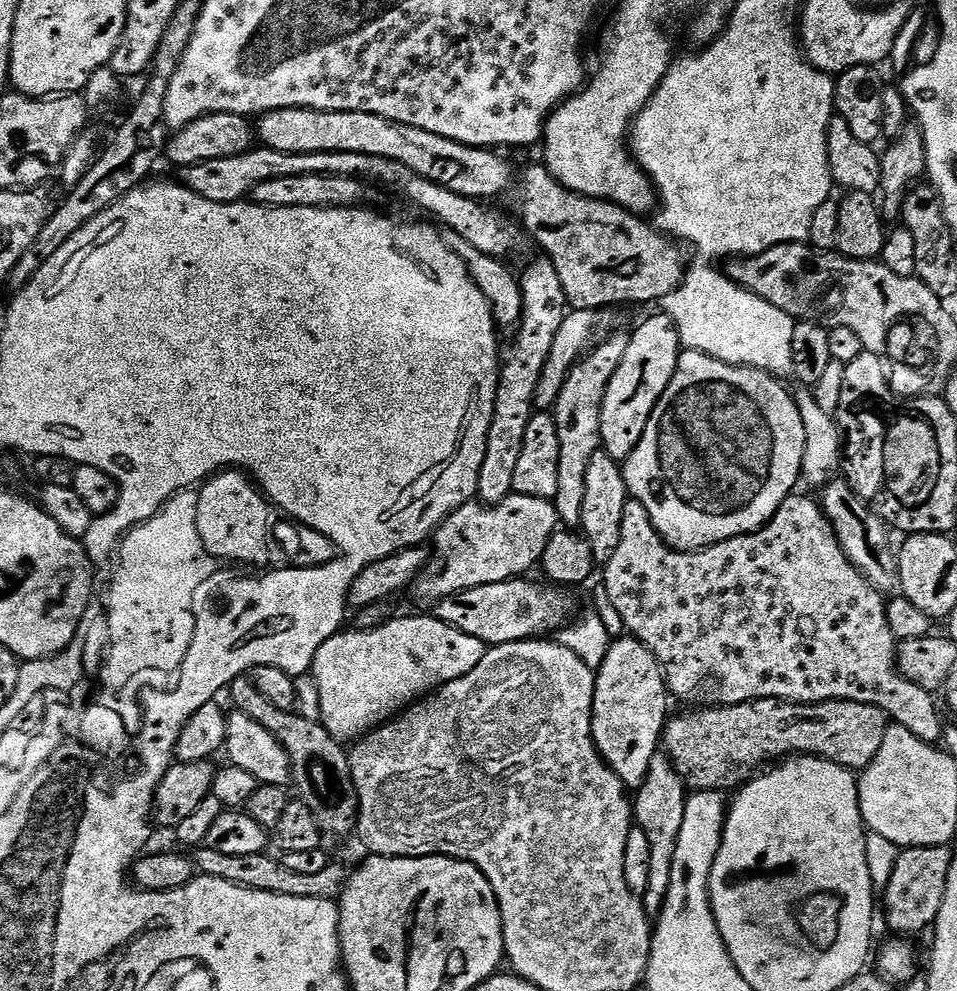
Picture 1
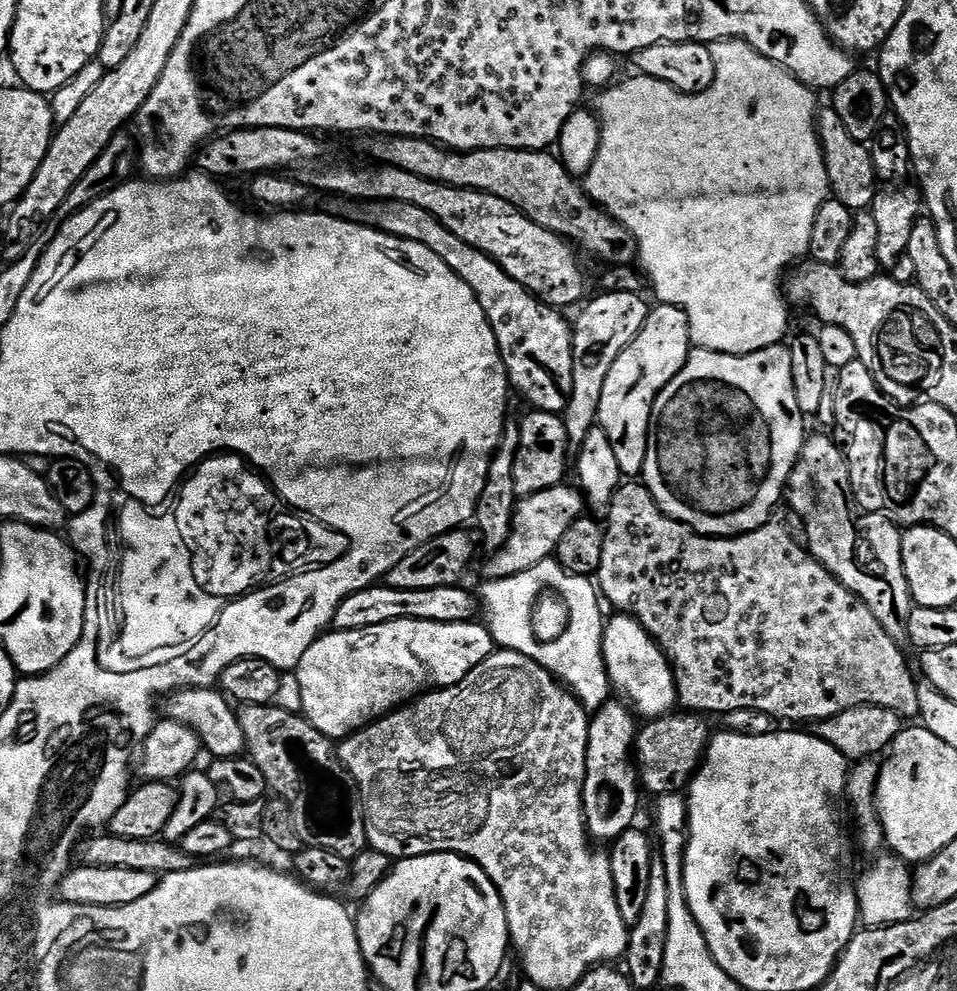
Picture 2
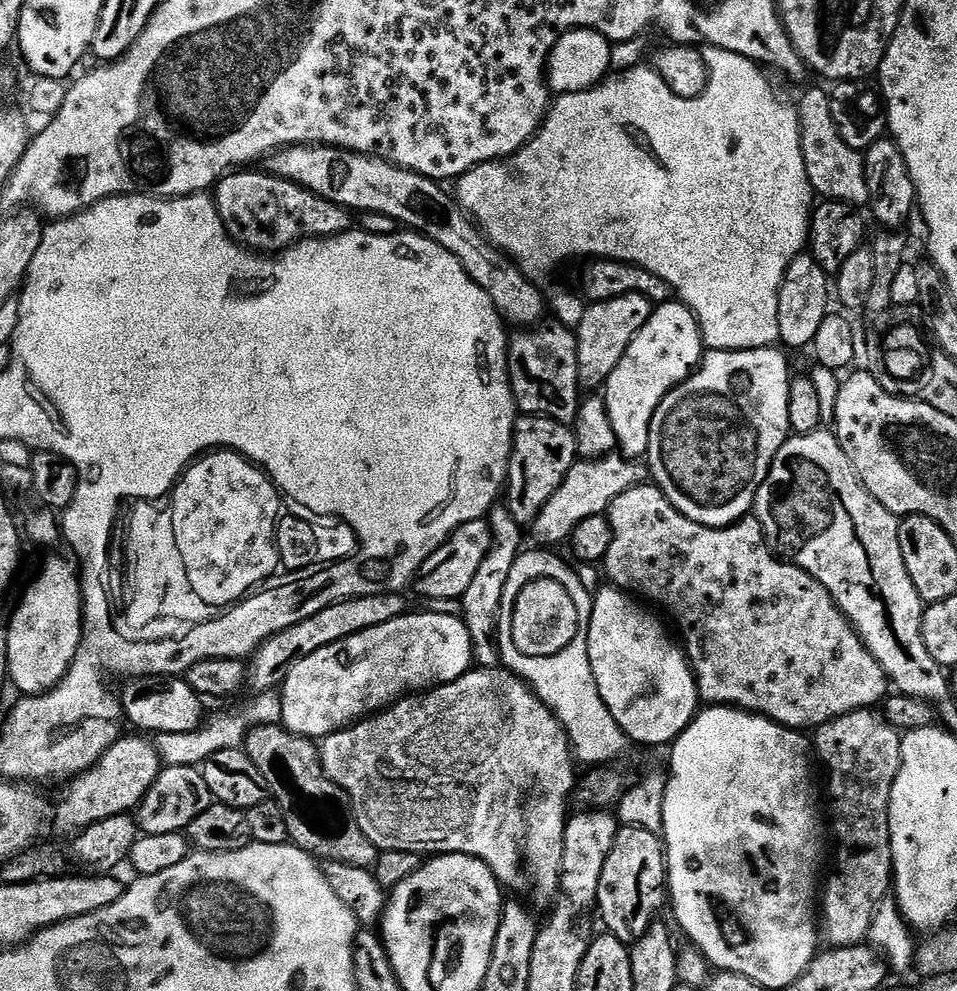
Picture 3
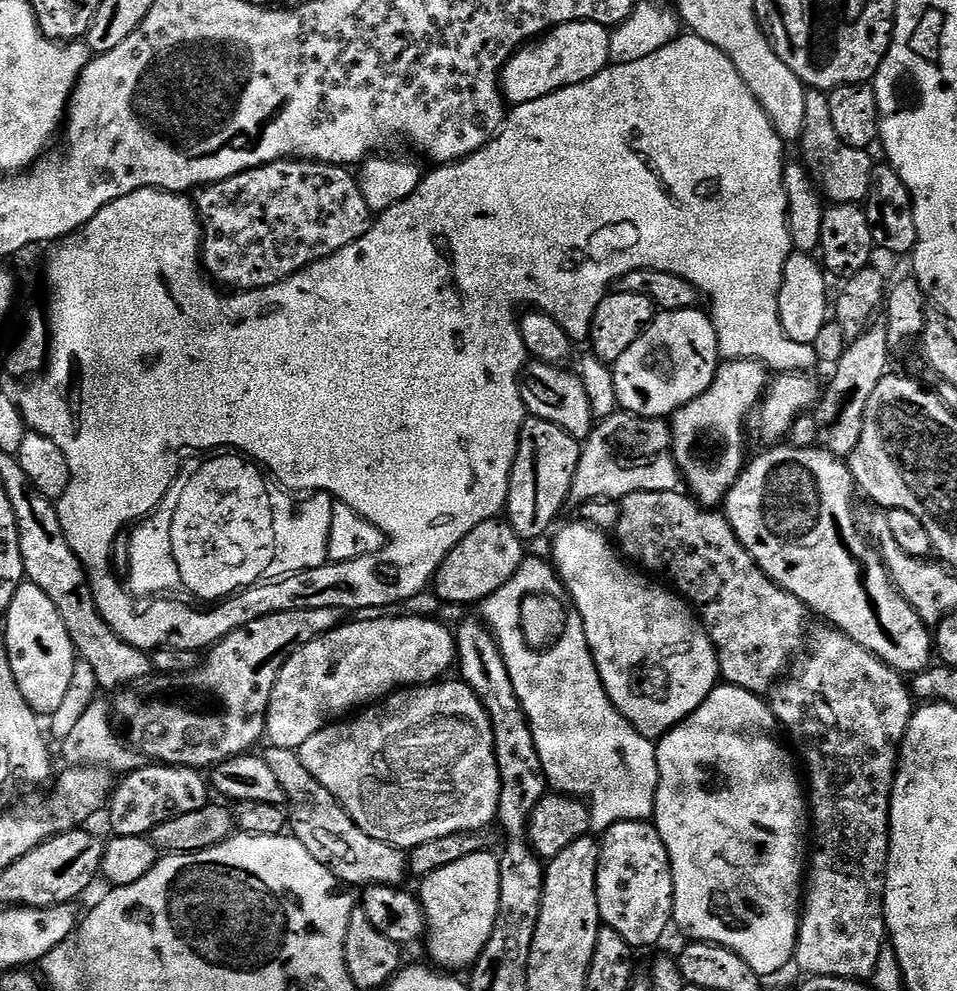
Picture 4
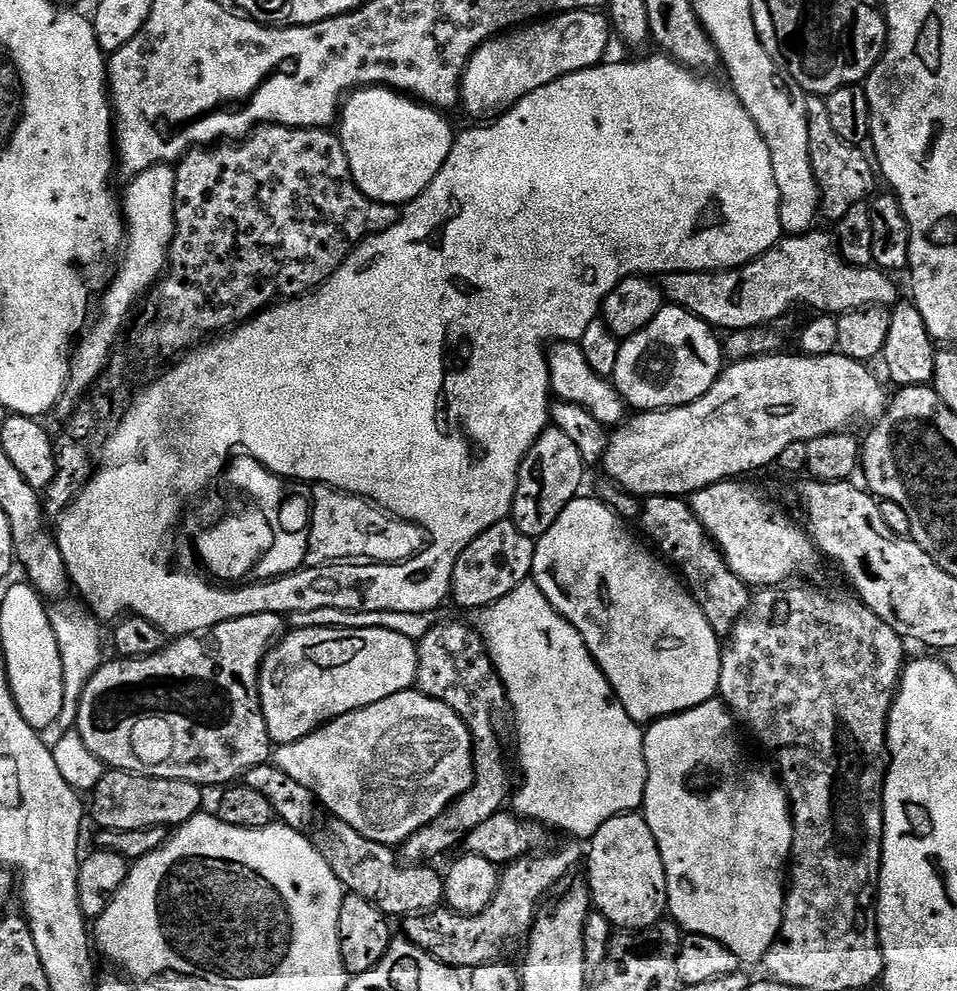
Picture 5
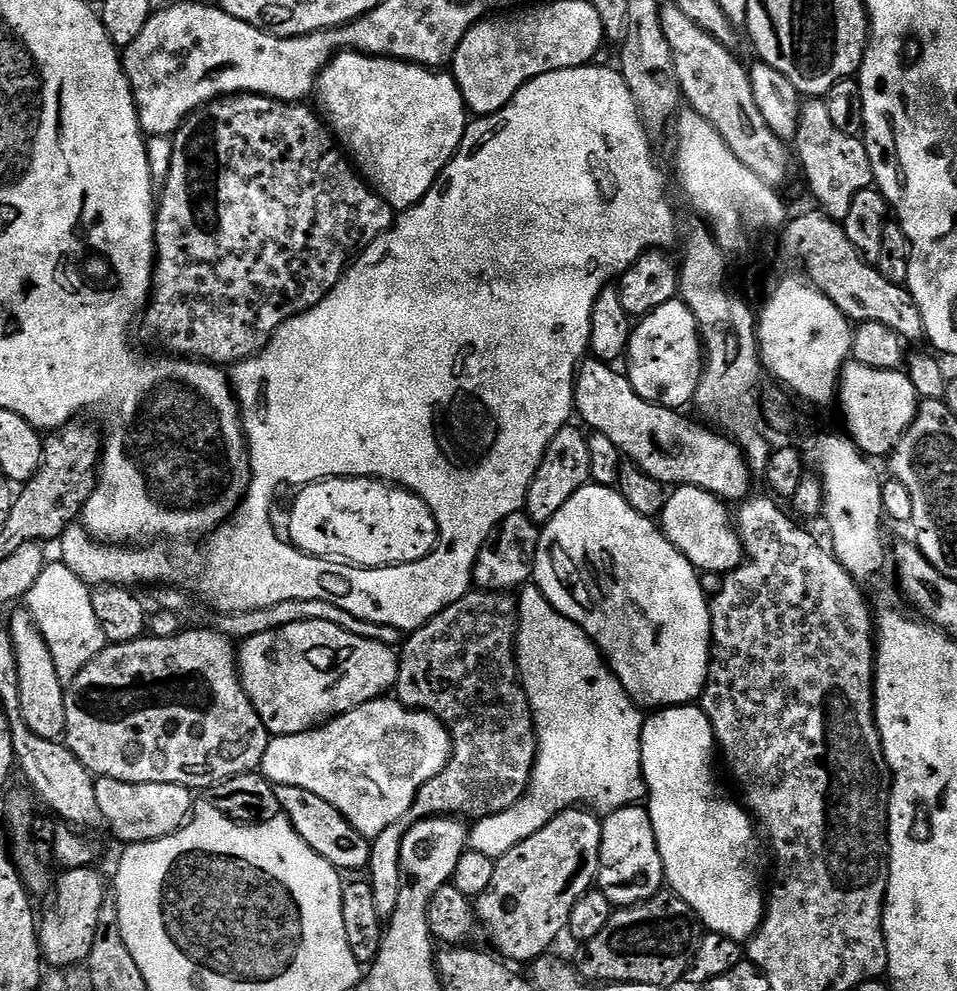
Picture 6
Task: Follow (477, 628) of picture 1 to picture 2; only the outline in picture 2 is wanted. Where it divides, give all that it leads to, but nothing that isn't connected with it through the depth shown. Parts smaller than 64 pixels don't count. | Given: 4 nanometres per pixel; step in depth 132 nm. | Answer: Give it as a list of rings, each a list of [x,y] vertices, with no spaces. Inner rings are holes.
[[[373,586],[350,594],[338,606],[331,627],[337,632],[366,630],[366,626],[382,626],[382,622],[395,620],[429,620],[463,624],[477,619],[478,600],[464,586],[438,586],[434,590],[398,590],[387,586]]]

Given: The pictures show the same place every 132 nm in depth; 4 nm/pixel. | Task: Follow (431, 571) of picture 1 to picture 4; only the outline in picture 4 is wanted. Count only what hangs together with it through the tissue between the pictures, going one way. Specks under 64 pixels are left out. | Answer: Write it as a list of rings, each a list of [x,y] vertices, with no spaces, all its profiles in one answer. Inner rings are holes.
[[[618,410],[593,427],[580,449],[571,499],[615,500],[635,492],[674,492],[681,487],[680,468],[672,453],[672,434],[664,420],[647,420]]]

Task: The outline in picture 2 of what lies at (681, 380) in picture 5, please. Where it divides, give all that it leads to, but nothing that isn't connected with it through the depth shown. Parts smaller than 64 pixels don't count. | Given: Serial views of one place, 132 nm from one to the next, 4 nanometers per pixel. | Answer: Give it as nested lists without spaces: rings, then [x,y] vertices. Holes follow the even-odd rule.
[[[657,303],[649,311],[634,342],[630,342],[630,346],[626,346],[626,350],[618,354],[618,362],[610,366],[610,374],[606,374],[606,386],[602,386],[598,426],[606,430],[606,438],[610,438],[610,447],[618,458],[621,477],[636,478],[643,473],[652,407],[658,394],[688,361],[689,351],[690,337],[686,314],[681,308]]]

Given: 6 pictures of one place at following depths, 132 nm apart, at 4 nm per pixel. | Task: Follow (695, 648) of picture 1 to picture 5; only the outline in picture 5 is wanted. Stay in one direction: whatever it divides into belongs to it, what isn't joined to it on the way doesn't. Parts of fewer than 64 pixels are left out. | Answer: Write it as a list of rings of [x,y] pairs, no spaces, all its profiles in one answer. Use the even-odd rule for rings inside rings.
[[[649,496],[643,501],[638,527],[652,539],[651,547],[682,577],[716,635],[727,637],[749,611],[750,588],[730,571],[720,548],[693,514],[691,503],[675,496]]]

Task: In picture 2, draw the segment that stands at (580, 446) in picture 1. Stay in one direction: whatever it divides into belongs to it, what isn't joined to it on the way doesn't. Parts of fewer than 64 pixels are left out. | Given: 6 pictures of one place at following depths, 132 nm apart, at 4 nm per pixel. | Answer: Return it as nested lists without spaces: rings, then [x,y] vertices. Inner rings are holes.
[[[604,290],[601,293],[601,296],[593,295],[579,309],[581,312],[572,324],[574,380],[570,390],[570,402],[562,414],[568,442],[572,446],[579,446],[586,438],[586,434],[590,434],[590,430],[597,427],[602,386],[606,386],[606,374],[610,374],[610,366],[618,362],[618,354],[622,354],[622,350],[626,350],[626,346],[634,342],[650,311],[650,304],[644,301],[645,297],[641,294],[622,294],[611,290]]]

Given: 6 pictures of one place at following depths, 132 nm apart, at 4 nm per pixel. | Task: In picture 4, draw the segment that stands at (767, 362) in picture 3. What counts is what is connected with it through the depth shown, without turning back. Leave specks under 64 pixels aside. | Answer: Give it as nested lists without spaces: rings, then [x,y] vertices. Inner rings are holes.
[[[727,360],[721,363],[719,374],[712,379],[712,384],[698,398],[686,402],[670,417],[670,431],[672,434],[672,453],[676,465],[680,468],[683,483],[688,484],[687,491],[701,505],[723,505],[724,497],[740,477],[746,467],[744,456],[744,419],[755,413],[759,403],[764,399],[765,391],[770,383],[770,372],[759,360]]]

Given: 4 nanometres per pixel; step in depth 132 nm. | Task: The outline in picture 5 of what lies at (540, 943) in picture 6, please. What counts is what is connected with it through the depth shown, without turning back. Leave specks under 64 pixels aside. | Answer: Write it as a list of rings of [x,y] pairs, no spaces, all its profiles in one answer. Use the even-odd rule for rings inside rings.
[[[564,844],[561,848],[554,848],[523,856],[521,860],[507,865],[499,873],[492,900],[477,916],[461,916],[459,912],[441,906],[430,912],[403,917],[403,939],[426,950],[448,968],[471,970],[483,964],[497,963],[511,940],[523,941],[531,932],[532,923],[538,915],[536,907],[543,902],[544,895],[559,880],[566,879],[579,864],[581,867],[582,852],[574,845]]]

